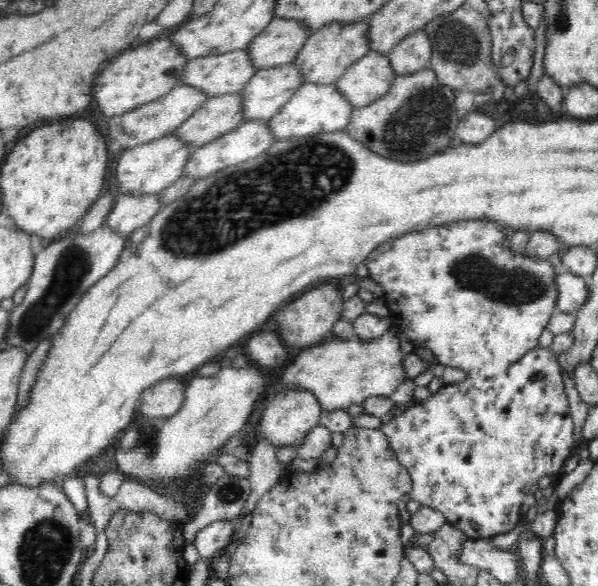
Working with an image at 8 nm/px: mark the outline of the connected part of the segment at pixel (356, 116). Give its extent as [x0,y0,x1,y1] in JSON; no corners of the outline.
[345,66,460,162]

